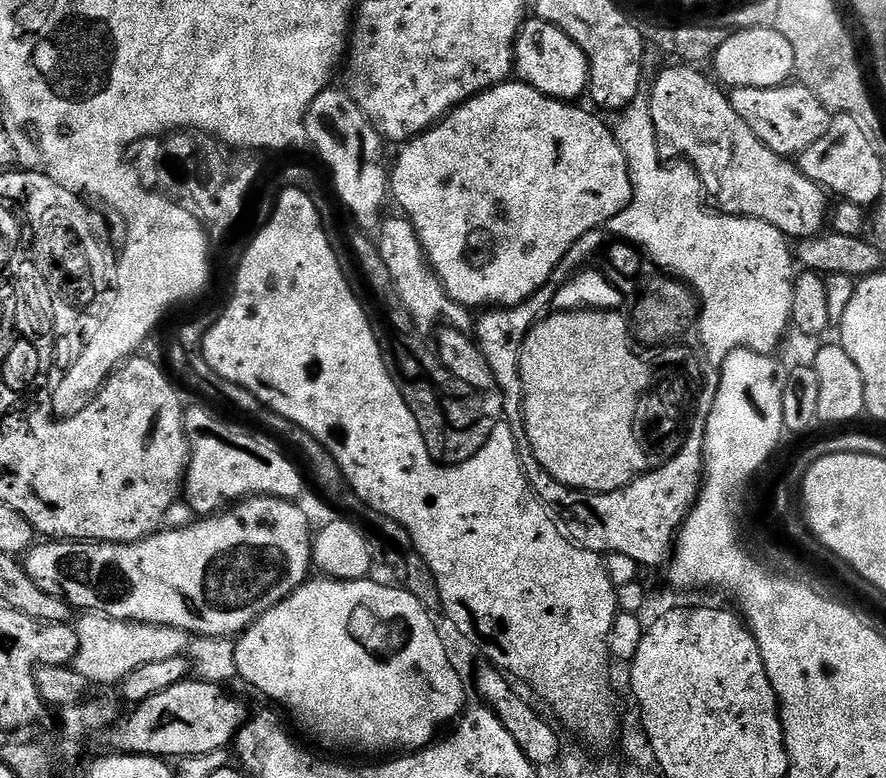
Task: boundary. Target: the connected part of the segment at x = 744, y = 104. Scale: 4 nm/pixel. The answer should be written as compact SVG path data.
M799 82L780 84L776 88L732 88L730 99L736 113L749 124L756 137L780 156L792 158L804 153L827 132L829 110L811 89Z

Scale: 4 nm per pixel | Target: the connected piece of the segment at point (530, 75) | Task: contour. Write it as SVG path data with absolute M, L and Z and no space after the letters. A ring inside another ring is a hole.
M532 18L521 28L520 37L516 40L514 72L523 83L545 92L547 96L572 102L577 99L575 96L580 96L583 92L585 95L590 84L592 65L587 51L568 36L560 24Z

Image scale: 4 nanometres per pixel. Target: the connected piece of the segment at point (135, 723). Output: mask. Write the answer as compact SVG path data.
M189 678L181 684L156 692L149 700L141 700L132 713L111 725L111 746L117 753L158 756L208 756L239 737L246 723L244 704L235 700L227 687Z

